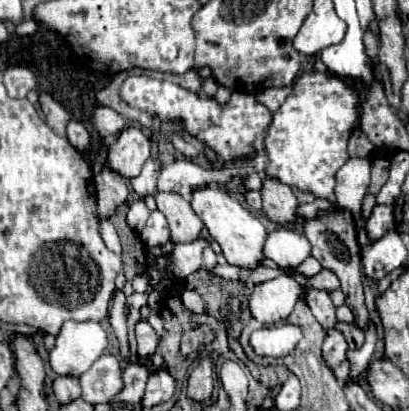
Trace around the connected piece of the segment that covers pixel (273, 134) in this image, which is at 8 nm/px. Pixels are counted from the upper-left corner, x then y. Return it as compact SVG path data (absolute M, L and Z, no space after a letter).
M319 71L303 73L301 77L297 77L297 81L293 83L293 93L285 99L285 103L277 109L277 113L273 113L273 121L271 121L265 141L263 141L267 159L269 159L269 163L265 167L265 175L269 179L277 179L289 187L309 191L315 197L331 199L333 189L335 189L335 173L349 159L347 141L359 121L359 101L361 101L359 85L355 81L349 81L349 79L331 75L331 73L319 73Z

